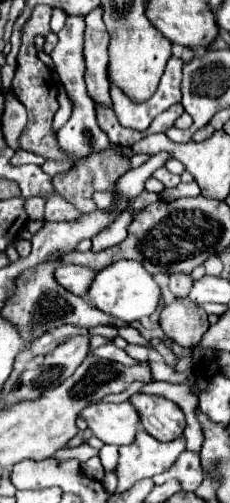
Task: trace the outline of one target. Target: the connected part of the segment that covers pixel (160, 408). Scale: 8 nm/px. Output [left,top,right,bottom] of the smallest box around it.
[130,393,186,441]

